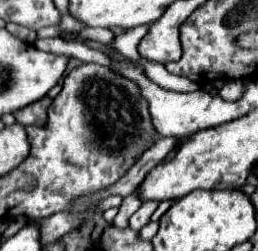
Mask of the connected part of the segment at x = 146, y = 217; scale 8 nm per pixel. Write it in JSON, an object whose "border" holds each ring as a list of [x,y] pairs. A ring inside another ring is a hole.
{"border":[[[142,203],[142,207],[130,217],[130,229],[140,231],[144,225],[150,223],[150,215],[156,211],[158,203]]]}

